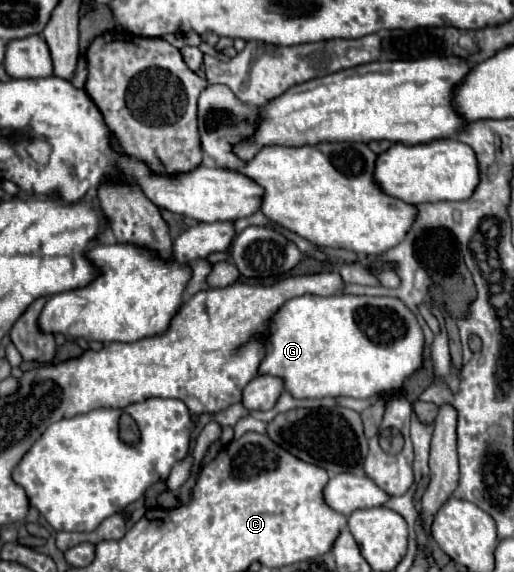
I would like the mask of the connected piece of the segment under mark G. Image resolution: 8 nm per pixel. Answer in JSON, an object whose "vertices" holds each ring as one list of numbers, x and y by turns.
{"vertices":[[304,294,286,302,270,324,272,338,260,364,260,374,284,378,286,390,294,398,352,396,370,398,382,392,398,392,406,378,422,368,424,332,416,314,398,298,390,296,316,296]]}

